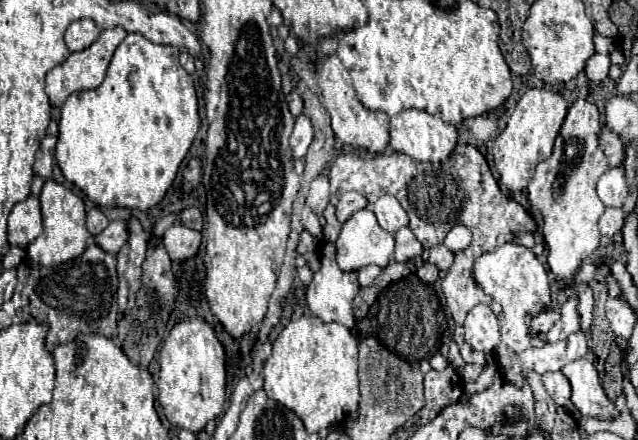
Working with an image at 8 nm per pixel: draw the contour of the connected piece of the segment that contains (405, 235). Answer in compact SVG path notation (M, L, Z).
M404 227L404 229L396 231L394 237L396 237L396 253L394 253L394 259L398 263L410 261L410 259L414 259L414 257L418 257L422 253L422 245L414 237L414 233L410 231L410 227Z

